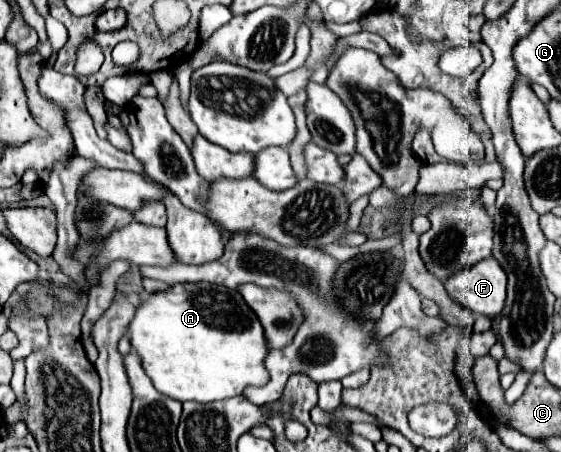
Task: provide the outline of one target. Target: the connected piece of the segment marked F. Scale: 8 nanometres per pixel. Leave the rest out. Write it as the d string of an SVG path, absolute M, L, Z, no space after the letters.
M495 257L479 261L475 267L463 269L445 281L445 289L463 307L489 319L501 315L507 297L507 275Z

